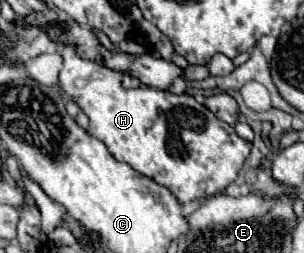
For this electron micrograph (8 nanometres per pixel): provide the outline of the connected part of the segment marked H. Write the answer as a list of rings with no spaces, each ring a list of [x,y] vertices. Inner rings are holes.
[[[65,46],[61,56],[63,68],[59,82],[63,94],[75,100],[89,116],[91,136],[99,138],[115,160],[161,182],[177,194],[181,204],[221,194],[235,182],[251,144],[239,138],[229,124],[221,122],[191,94],[171,94],[149,86],[125,90],[121,86],[123,74],[103,68],[97,62],[81,60],[73,46]]]

